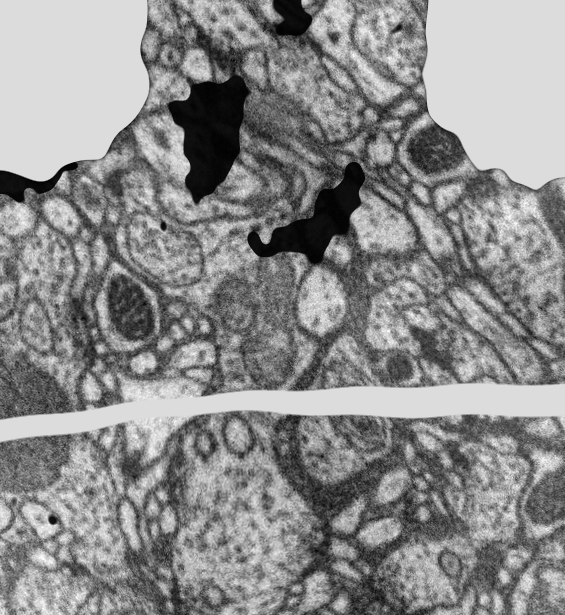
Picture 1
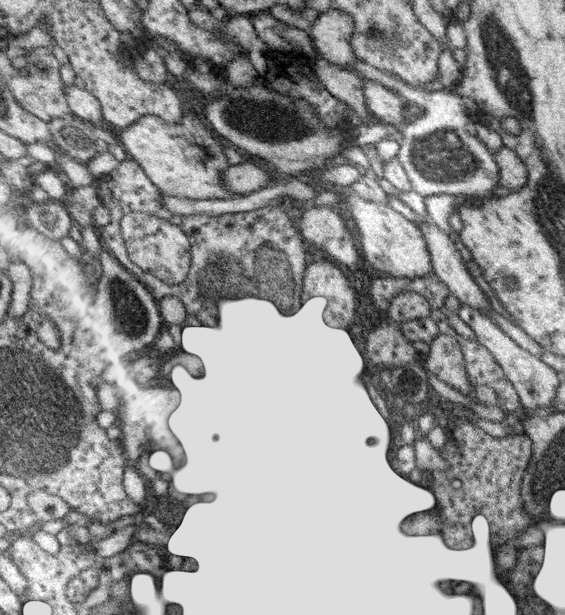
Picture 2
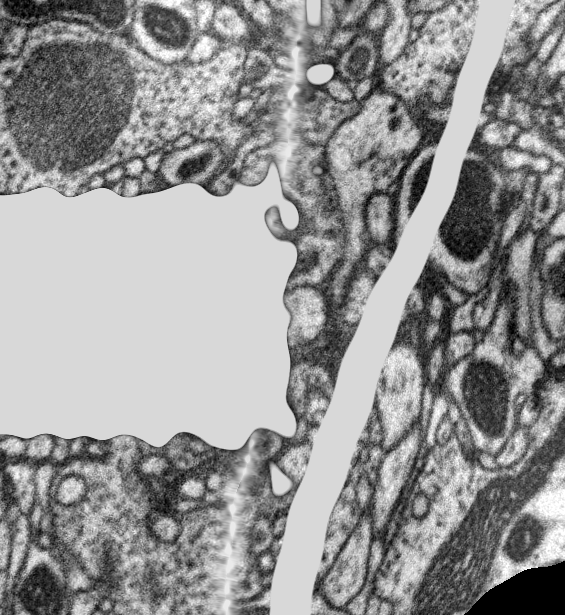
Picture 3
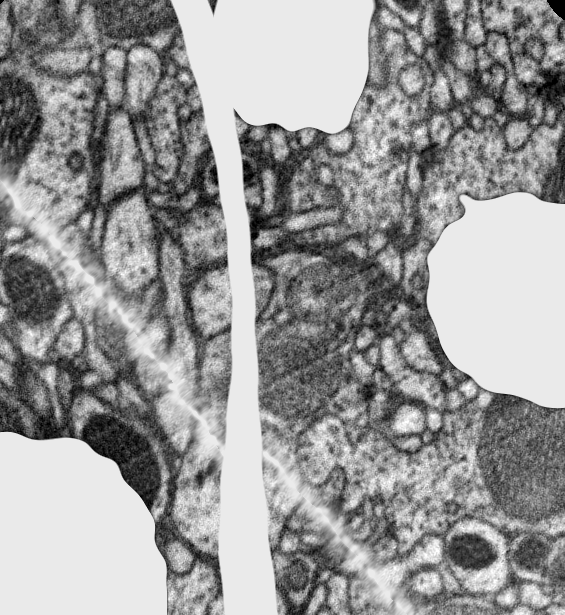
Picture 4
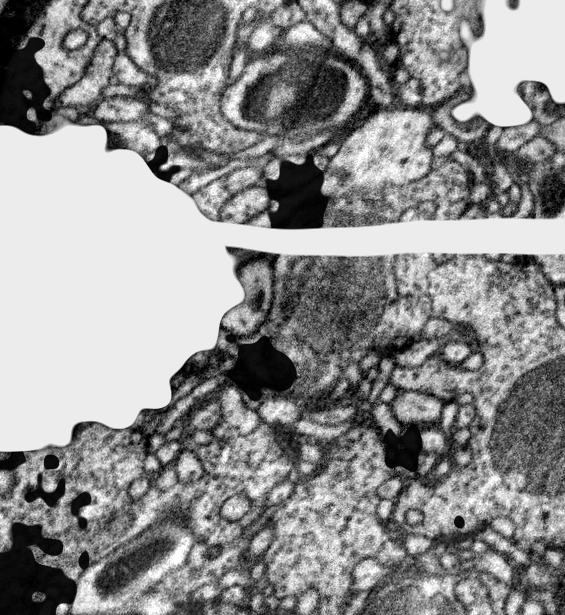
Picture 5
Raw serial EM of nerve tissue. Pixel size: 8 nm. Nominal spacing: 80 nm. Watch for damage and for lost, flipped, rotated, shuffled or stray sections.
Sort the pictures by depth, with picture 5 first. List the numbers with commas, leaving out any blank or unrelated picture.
5, 4, 3, 2, 1

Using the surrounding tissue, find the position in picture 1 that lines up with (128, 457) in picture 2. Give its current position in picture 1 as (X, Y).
(118, 473)

